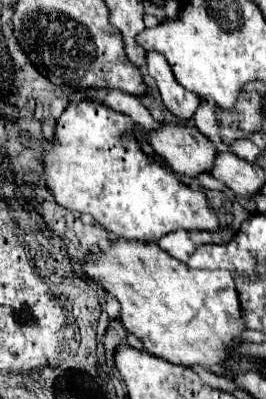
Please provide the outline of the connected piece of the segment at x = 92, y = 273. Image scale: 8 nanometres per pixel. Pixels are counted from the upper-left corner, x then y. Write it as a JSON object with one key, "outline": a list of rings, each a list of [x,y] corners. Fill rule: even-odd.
{"outline":[[[118,239],[110,243],[106,251],[90,253],[82,271],[88,279],[98,283],[106,293],[118,299],[120,303],[120,321],[128,333],[134,333],[148,349],[148,353],[162,357],[176,365],[202,365],[204,369],[214,369],[226,359],[226,347],[244,331],[244,321],[240,313],[240,301],[232,277],[228,271],[200,271],[192,269],[186,263],[176,261],[164,253],[156,241],[126,241]]]}

